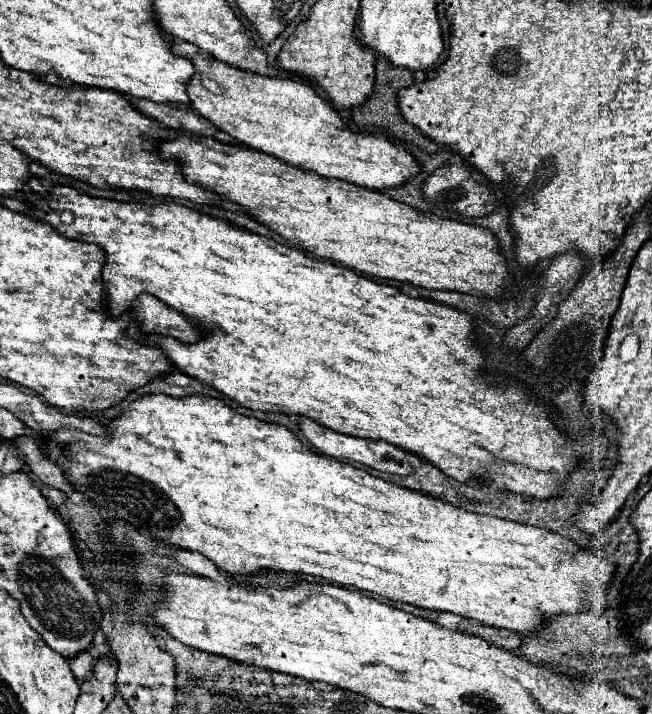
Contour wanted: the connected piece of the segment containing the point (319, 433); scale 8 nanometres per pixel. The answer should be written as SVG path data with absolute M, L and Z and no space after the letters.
M303 417L301 419L301 431L303 435L327 457L335 457L335 459L351 459L351 461L357 461L361 465L367 465L371 469L377 469L377 471L385 471L385 473L393 473L393 475L411 475L415 469L411 465L411 461L407 459L407 453L401 451L399 447L393 447L389 443L383 443L383 441L369 441L369 439L359 439L359 437L349 437L349 435L341 435L333 429L327 429L325 425L313 421L313 419L307 419Z

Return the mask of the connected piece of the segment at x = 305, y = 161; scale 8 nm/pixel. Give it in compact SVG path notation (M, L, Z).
M175 41L173 51L187 57L195 67L195 75L187 85L191 107L215 127L221 127L221 131L251 149L283 159L289 165L315 171L321 177L363 185L375 191L401 187L421 171L417 159L405 147L395 145L385 133L353 133L341 121L337 109L305 81L267 77L235 67L237 91L235 87L227 87L225 95L215 95L203 87L201 75L205 73L209 79L215 79L215 75L221 77L225 71L225 77L229 77L227 73L231 73L233 67L185 41Z

